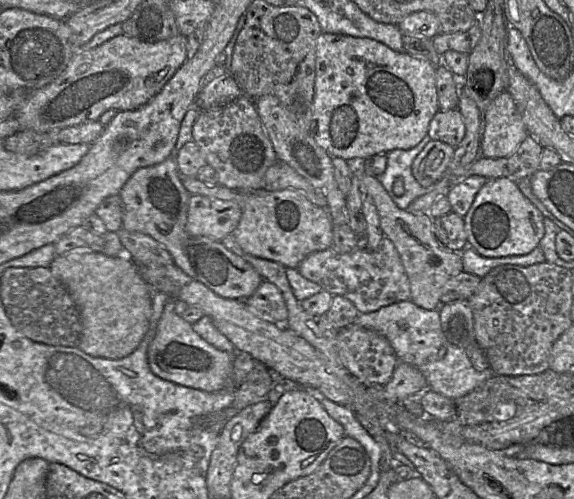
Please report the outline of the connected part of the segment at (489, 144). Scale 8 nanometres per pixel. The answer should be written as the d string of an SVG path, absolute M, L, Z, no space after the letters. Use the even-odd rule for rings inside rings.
M504 91L483 113L480 154L487 158L505 159L518 149L528 135L517 104Z

